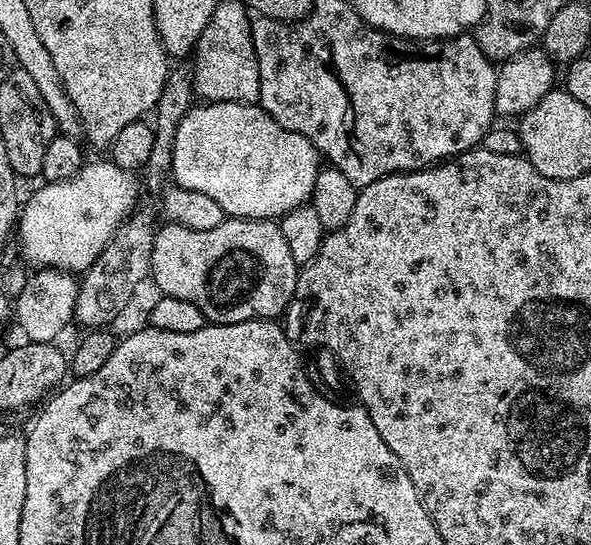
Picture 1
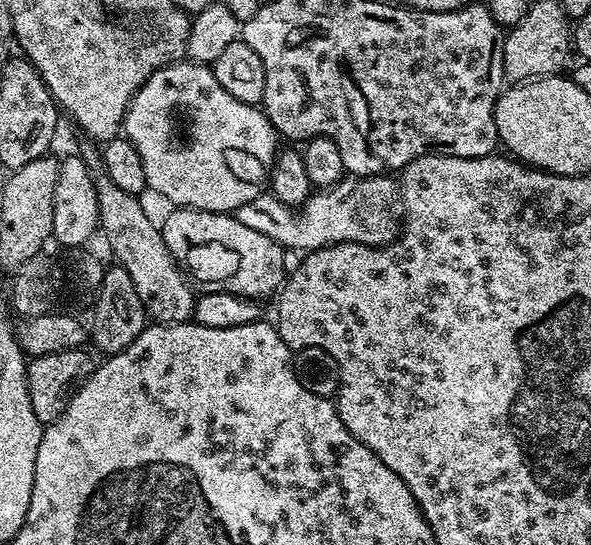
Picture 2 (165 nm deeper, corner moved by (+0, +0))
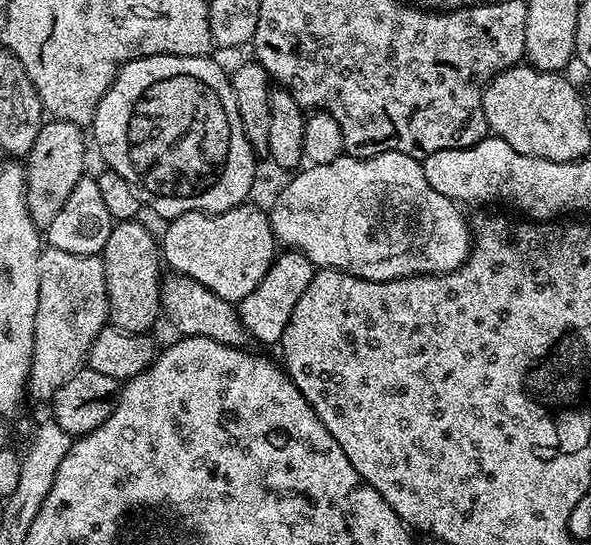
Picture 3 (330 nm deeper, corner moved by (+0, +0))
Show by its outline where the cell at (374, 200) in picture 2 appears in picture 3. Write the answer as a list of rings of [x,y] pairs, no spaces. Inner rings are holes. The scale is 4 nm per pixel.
[[[383,152],[377,156],[342,155],[329,164],[314,164],[297,171],[296,176],[276,196],[272,208],[268,212],[268,221],[277,241],[285,249],[302,253],[317,269],[339,268],[341,272],[349,272],[351,276],[361,276],[363,280],[402,280],[405,276],[418,276],[421,274],[435,274],[450,272],[453,268],[464,263],[464,257],[470,251],[470,224],[464,221],[457,205],[448,197],[438,194],[430,182],[426,182],[423,163],[417,157],[407,156],[405,152]]]

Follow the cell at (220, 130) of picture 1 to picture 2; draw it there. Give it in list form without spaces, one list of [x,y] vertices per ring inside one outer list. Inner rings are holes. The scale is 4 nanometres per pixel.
[[[177,62],[168,64],[165,68],[160,68],[136,91],[134,98],[128,103],[128,108],[124,112],[122,132],[123,135],[128,137],[129,142],[134,146],[134,150],[138,150],[138,158],[142,158],[142,170],[146,170],[148,188],[151,191],[156,191],[160,196],[165,196],[172,203],[172,206],[197,208],[200,212],[227,212],[232,214],[235,213],[238,206],[258,198],[262,191],[262,185],[260,185],[260,164],[265,164],[265,166],[271,165],[275,161],[278,151],[278,143],[276,144],[278,133],[263,111],[257,105],[238,102],[238,98],[234,98],[234,94],[226,94],[226,90],[222,90],[218,78],[214,78],[209,65],[193,64],[191,62]]]

